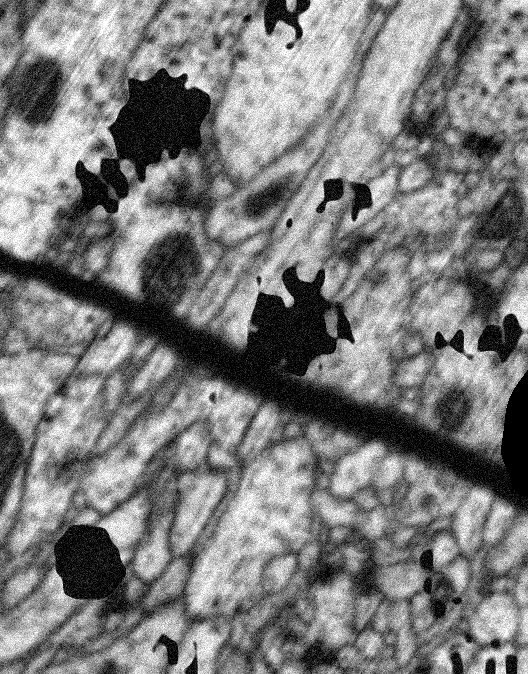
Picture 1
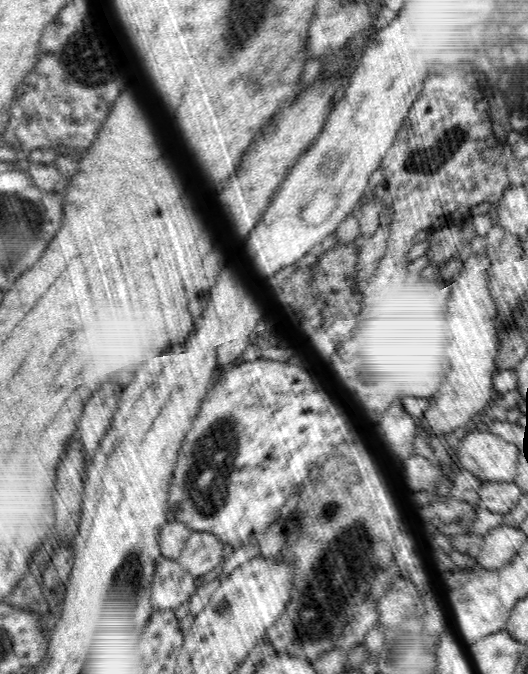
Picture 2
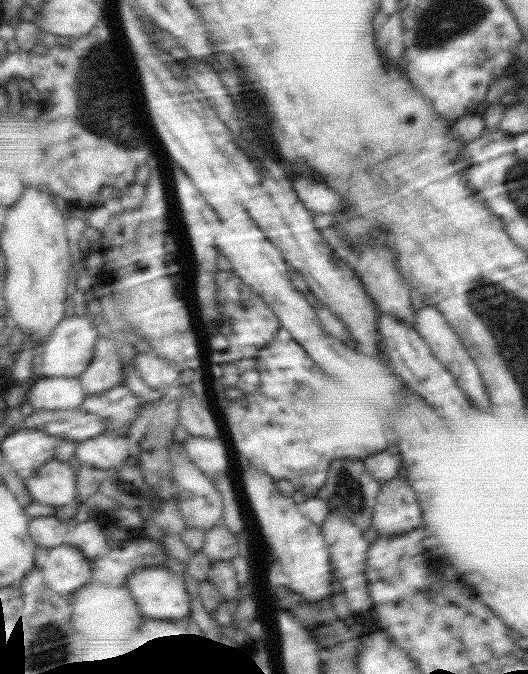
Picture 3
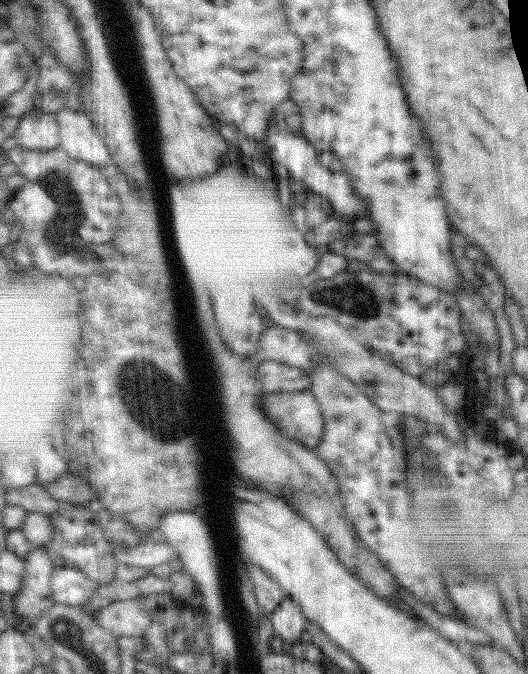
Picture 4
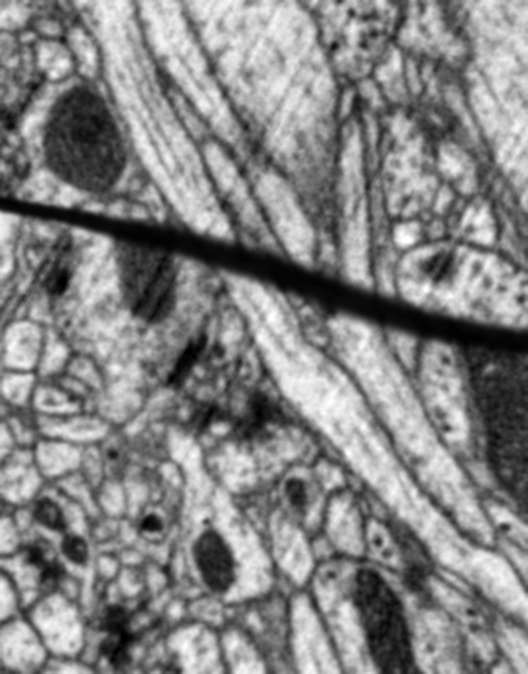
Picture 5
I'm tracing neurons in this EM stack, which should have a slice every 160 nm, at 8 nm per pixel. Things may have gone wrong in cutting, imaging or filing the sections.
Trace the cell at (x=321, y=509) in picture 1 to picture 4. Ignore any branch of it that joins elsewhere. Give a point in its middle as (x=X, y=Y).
(x=148, y=555)

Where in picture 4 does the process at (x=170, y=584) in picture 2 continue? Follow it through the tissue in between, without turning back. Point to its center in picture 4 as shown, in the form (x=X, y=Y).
(x=288, y=618)

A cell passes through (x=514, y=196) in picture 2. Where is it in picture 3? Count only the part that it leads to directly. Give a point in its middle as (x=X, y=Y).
(x=4, y=186)

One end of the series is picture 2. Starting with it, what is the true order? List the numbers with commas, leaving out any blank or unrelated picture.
2, 3, 5, 4, 1

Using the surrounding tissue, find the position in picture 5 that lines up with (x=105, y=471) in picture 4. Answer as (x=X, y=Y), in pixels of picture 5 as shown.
(x=98, y=341)

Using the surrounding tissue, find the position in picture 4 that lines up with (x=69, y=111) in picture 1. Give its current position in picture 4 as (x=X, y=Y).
(x=353, y=80)

